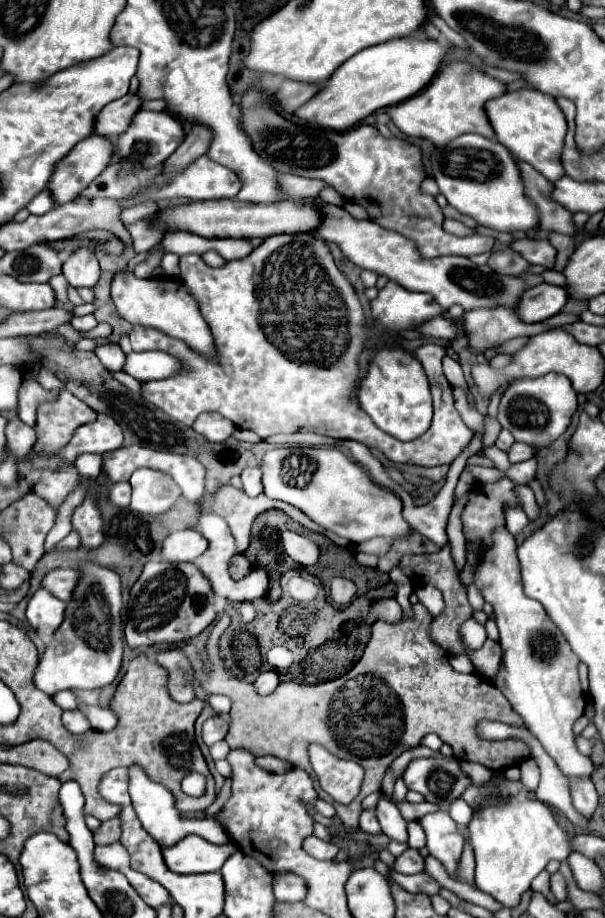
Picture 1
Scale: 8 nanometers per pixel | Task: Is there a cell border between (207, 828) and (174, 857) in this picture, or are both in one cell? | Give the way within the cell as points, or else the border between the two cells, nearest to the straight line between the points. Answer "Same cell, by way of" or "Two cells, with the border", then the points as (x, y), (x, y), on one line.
Two cells, with the border (163, 848), (173, 847), (173, 845), (176, 845), (181, 839), (189, 835), (198, 835), (210, 843), (214, 843), (214, 845), (219, 845)

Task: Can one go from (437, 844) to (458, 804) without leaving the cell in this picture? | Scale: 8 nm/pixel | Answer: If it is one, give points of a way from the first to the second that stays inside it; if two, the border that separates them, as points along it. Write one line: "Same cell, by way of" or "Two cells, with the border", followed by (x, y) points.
Two cells, with the border (447, 811), (449, 812), (451, 819), (453, 819), (453, 821), (456, 821), (458, 823), (458, 826), (462, 830)

